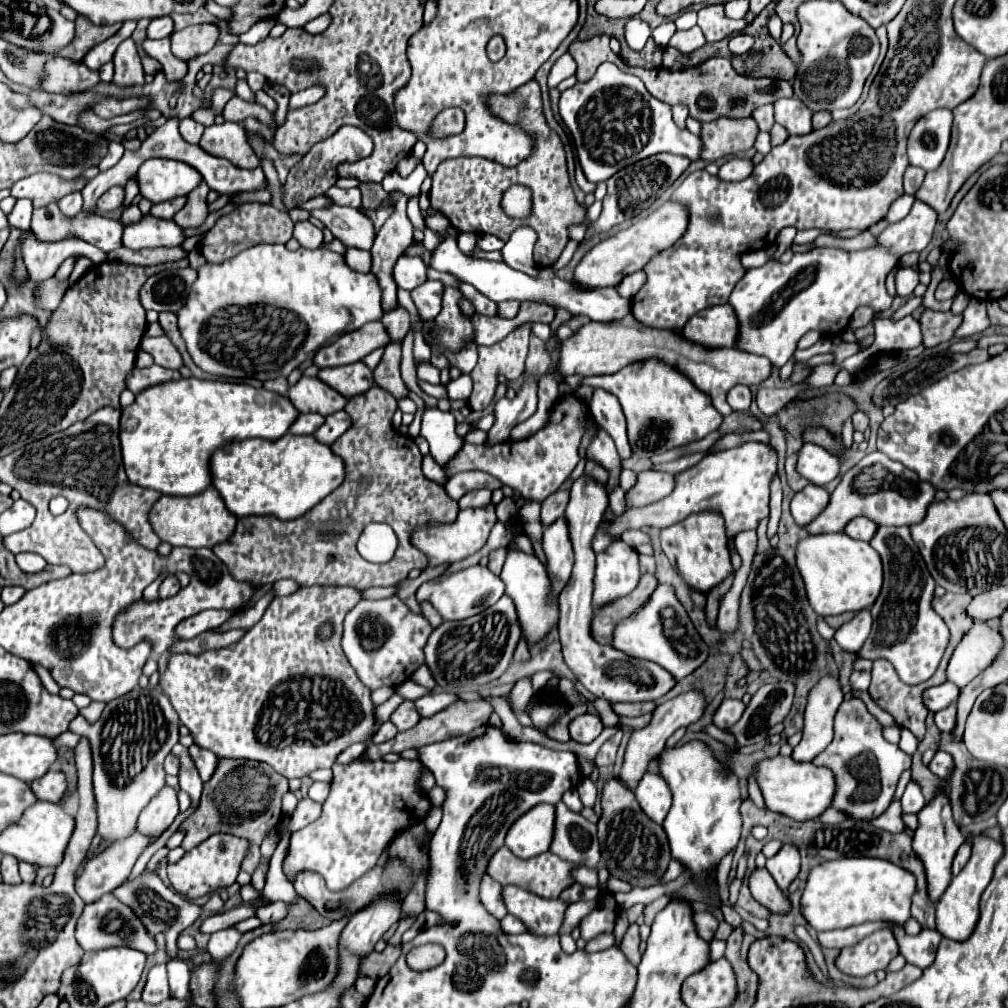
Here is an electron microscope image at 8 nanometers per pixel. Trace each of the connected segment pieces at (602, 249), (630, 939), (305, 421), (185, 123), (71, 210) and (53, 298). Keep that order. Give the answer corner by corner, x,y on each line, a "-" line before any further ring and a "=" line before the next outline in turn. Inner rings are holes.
667,201
659,209
655,209
647,219
641,219
631,227
603,239
575,267
575,277
573,277
575,285
579,285
581,289
617,287
625,275
641,271
653,255
669,249
673,243
677,243
677,239
681,239
681,233
685,233
687,229
687,215
689,215
687,205
677,201
=
631,923
627,933
623,935
623,941
621,941
621,947
619,947
625,957
631,961
631,963
639,963
641,959
641,953
639,953
639,925
637,923
=
299,413
293,427
289,427
289,433
293,433
293,435
311,435
321,425
323,425
323,415
=
185,117
181,123
179,123
179,131
181,131
181,137
187,141
187,143
193,143
197,145
201,135
203,135
203,127
199,123
195,123
193,119
=
81,193
67,195
65,199
61,199
61,201
59,201
59,207
61,207
61,211
63,211
67,217
75,217
75,215
83,209
83,199
81,199
=
51,277
43,281
35,291
35,297
38,306
47,311
55,311
65,295
65,291
69,289
69,281
57,281
55,277

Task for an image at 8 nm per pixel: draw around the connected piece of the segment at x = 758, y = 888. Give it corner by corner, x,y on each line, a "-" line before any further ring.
757,867
751,871
749,891
767,909
771,909
775,913
787,913
789,911
789,901
787,901
785,893
781,889
777,889
773,877
769,875
769,871
765,867
763,869

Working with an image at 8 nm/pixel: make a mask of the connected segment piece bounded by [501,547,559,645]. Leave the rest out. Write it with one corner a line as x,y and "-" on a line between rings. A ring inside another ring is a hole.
507,547
507,561
503,565
501,579
505,583
505,593
513,599
513,603
517,607
517,615
519,615
519,619
523,623
525,635
529,639
529,645
533,645
537,639
541,639
545,633
549,633
551,627
559,619
557,599
549,597
551,583
549,583
549,577
545,573
545,567
535,555
527,555
527,553
519,551
519,549

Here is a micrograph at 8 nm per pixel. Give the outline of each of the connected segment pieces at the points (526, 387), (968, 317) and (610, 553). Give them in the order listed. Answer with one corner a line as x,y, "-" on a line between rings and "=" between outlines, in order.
529,377
523,381
521,389
513,399
499,399
495,403
495,423
489,429
489,443
501,443
509,439
509,433
515,425
529,419
537,411
537,379
=
969,299
969,305
967,309
963,311
963,323
961,327
957,329
957,335
959,339
965,339
965,337
973,337
973,335
979,335
981,331
985,331
989,327
989,315
987,315
987,309
985,309
985,301
979,301
979,299
=
623,541
611,543
597,555
593,611
599,611
603,605
629,595
637,587
641,577
637,557
637,551

